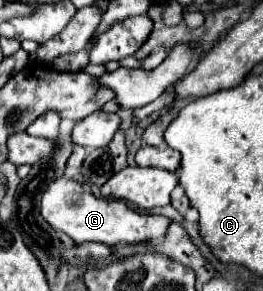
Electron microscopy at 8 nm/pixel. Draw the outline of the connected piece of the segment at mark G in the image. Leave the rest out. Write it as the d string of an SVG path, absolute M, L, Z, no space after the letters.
M61 177L57 183L51 183L41 197L41 217L55 229L69 235L75 243L105 243L105 245L119 245L119 243L139 243L149 239L163 237L167 225L171 223L167 217L161 215L141 215L135 209L127 207L123 201L95 197L87 187L79 181Z

